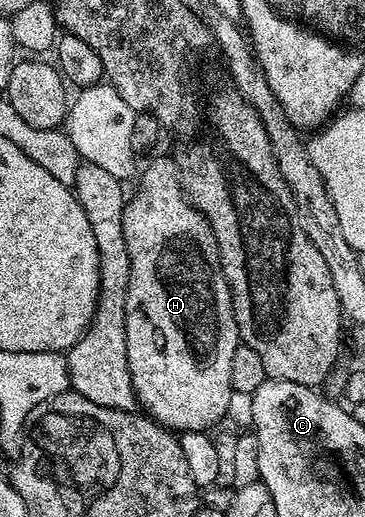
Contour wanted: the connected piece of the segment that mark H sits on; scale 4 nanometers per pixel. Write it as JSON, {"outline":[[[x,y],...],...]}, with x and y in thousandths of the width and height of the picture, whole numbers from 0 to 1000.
{"outline":[[[438,302],[397,321],[395,335],[384,340],[384,366],[364,379],[359,373],[356,385],[342,393],[334,414],[334,453],[345,460],[345,484],[356,491],[356,542],[340,594],[345,603],[345,685],[351,687],[356,731],[373,756],[381,787],[427,818],[447,822],[474,838],[570,836],[600,812],[611,814],[622,807],[625,772],[636,760],[633,700],[641,696],[647,673],[663,660],[636,598],[636,571],[603,513],[603,485],[592,474],[586,453],[575,445],[575,429],[507,383],[493,358],[493,327],[482,323],[479,308],[458,309],[455,304]]]}

